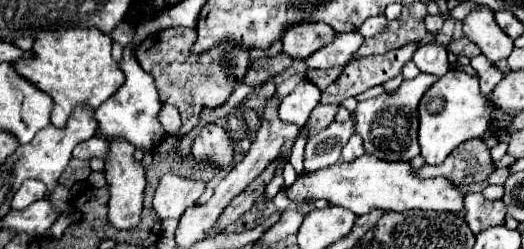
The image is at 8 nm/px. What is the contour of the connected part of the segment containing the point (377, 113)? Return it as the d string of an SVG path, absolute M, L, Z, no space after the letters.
M418 74L414 80L404 80L398 90L392 94L382 94L378 98L360 102L354 110L354 132L362 136L364 148L368 154L378 156L380 160L396 162L396 160L412 160L420 154L418 146L418 118L416 118L416 104L420 102L422 94L436 82L436 76Z

